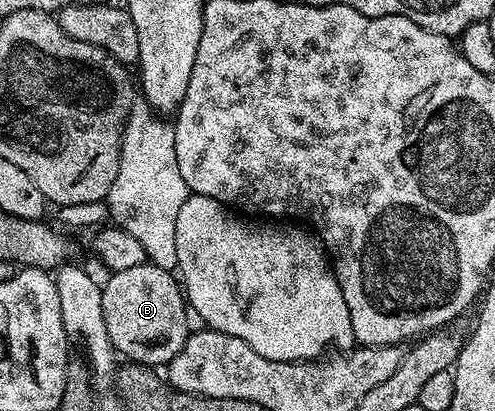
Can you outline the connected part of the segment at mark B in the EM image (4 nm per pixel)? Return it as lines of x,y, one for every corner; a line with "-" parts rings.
146,263
133,266
130,270
111,272
106,284
102,285
101,310
105,314
105,328
109,330
109,338
113,342
116,353
120,357
128,356
128,361
146,366
166,366
171,359
185,346
189,335
187,316
189,305
180,281
166,268
158,268
156,264

